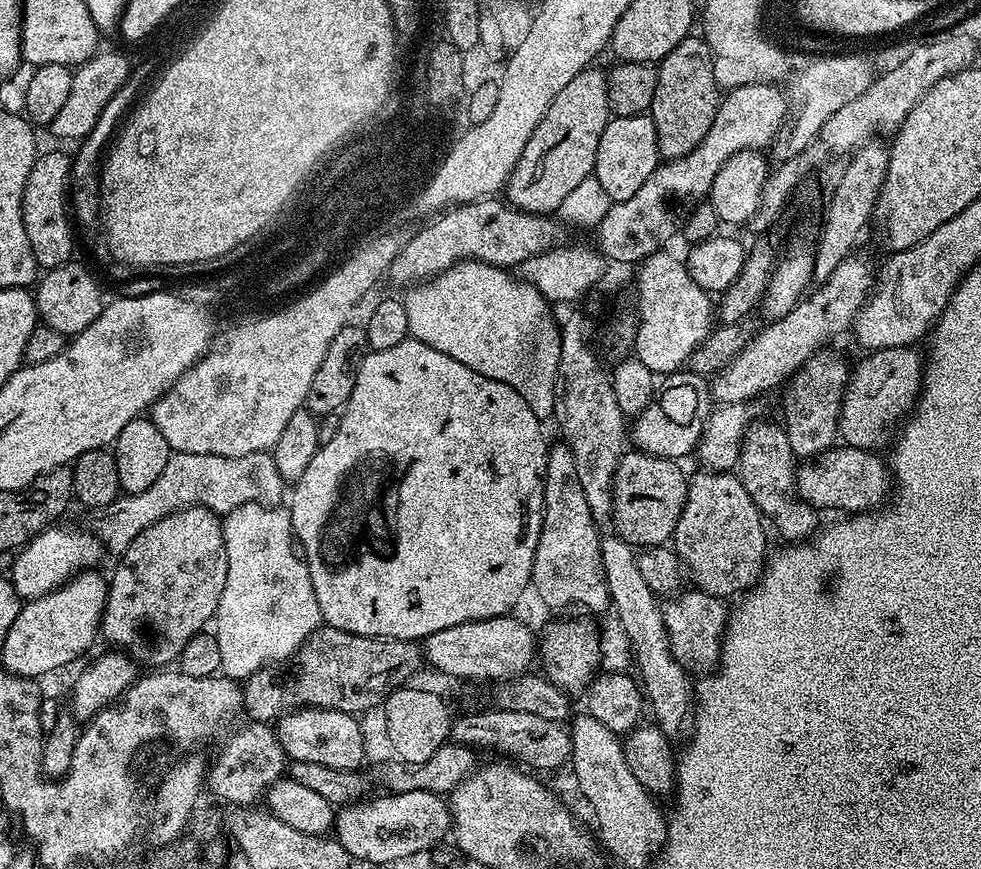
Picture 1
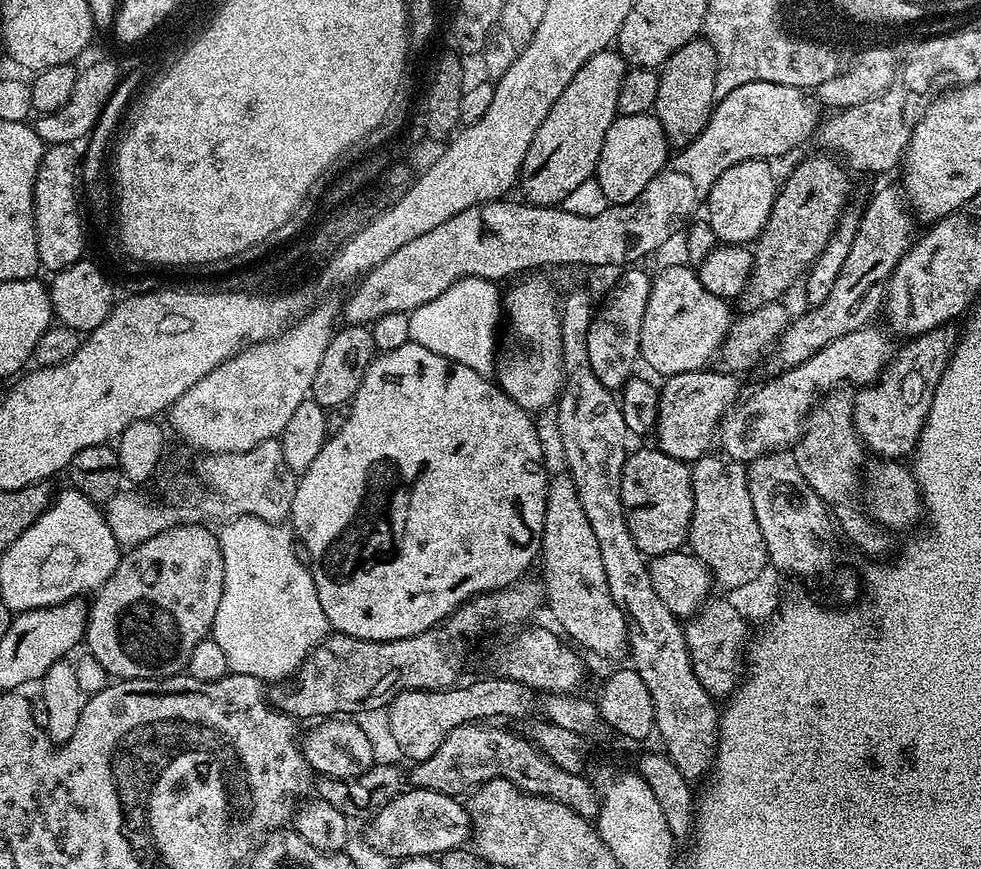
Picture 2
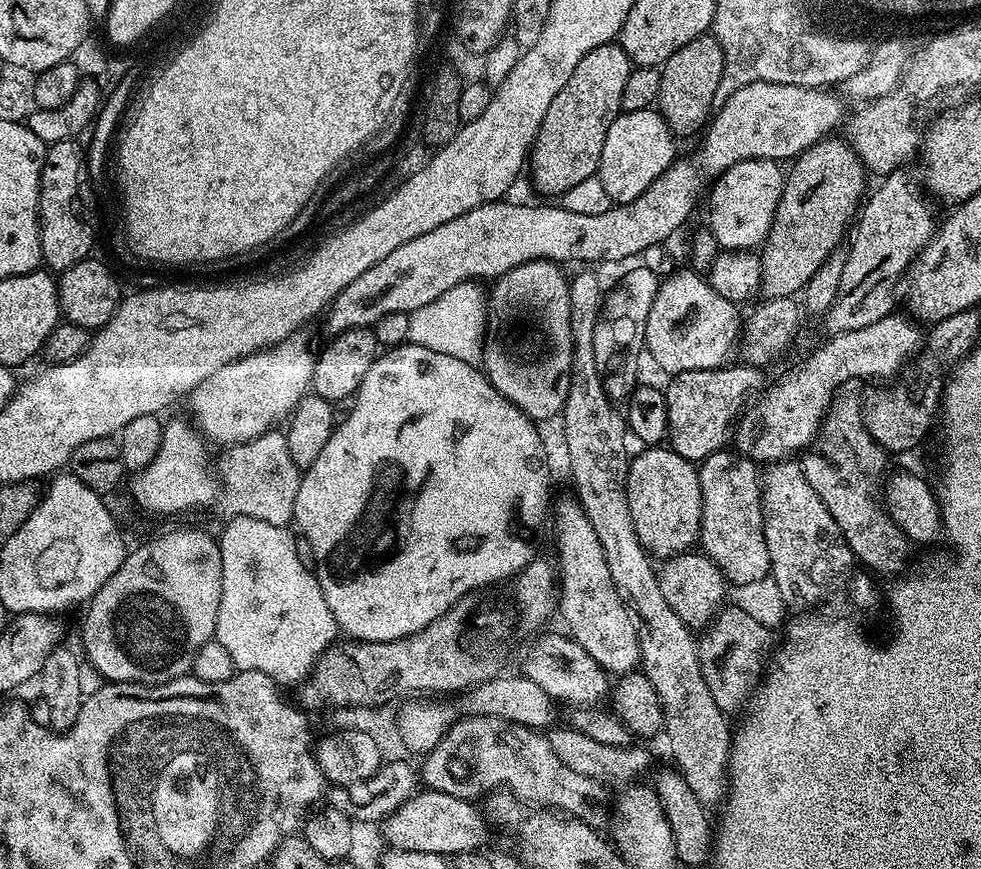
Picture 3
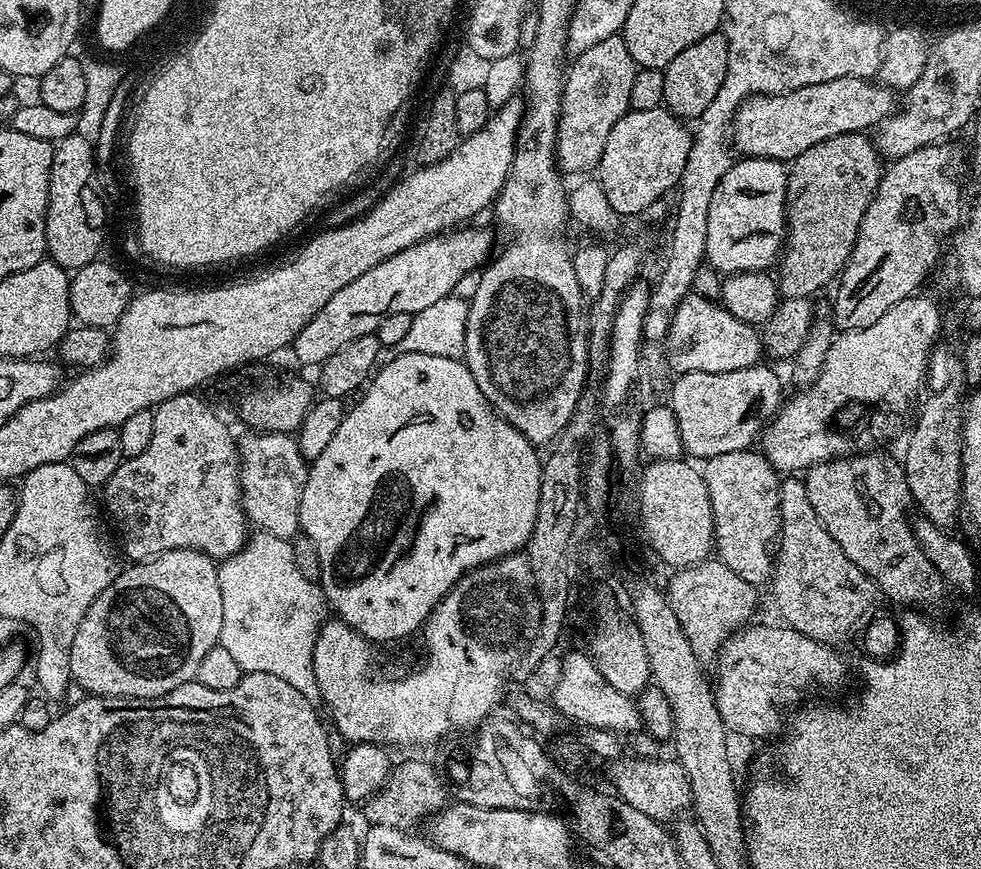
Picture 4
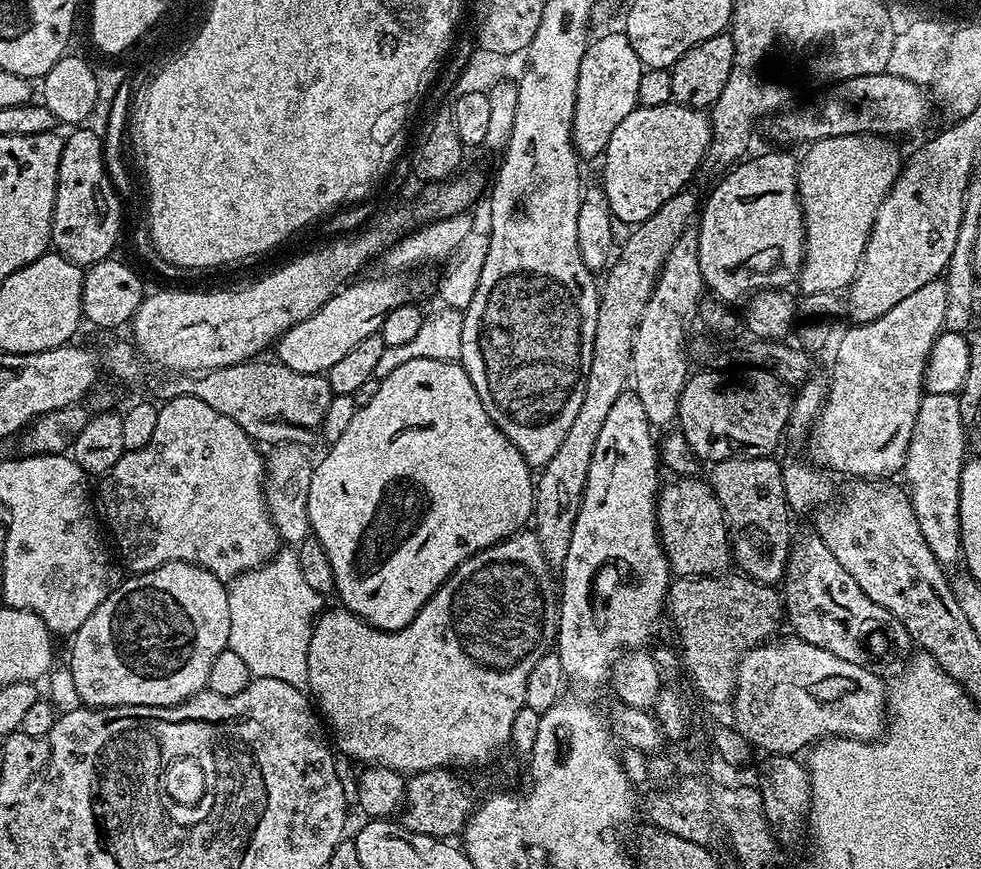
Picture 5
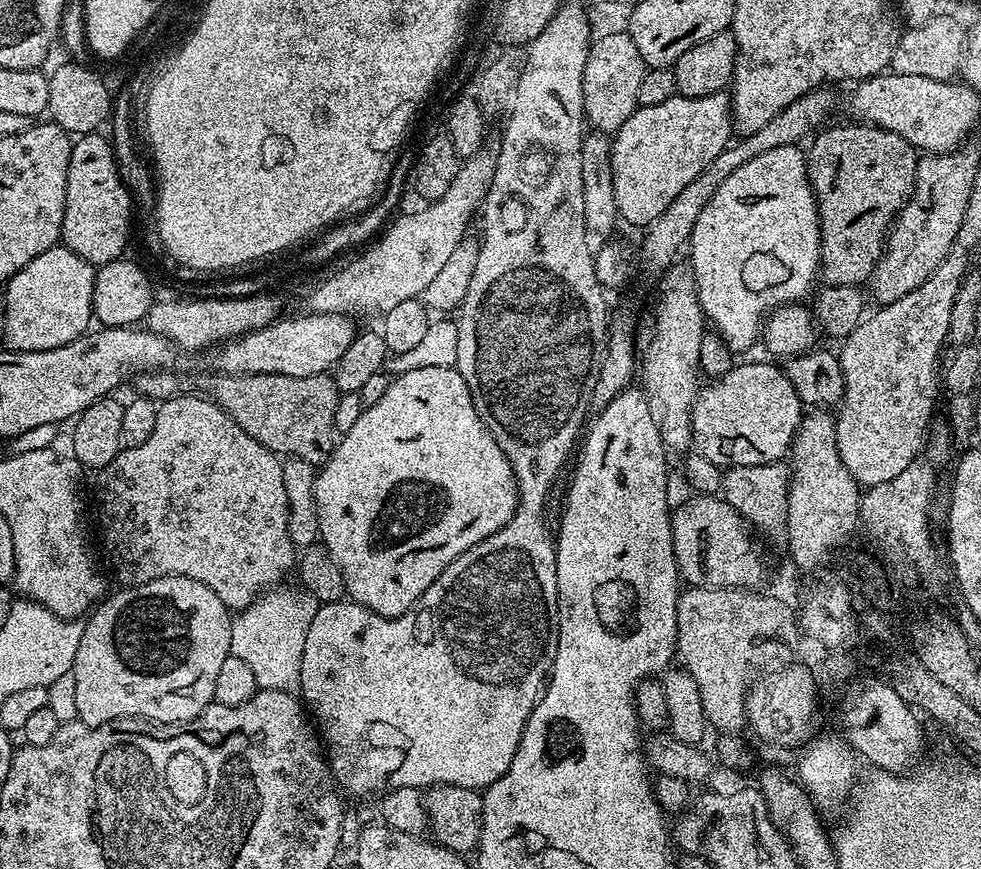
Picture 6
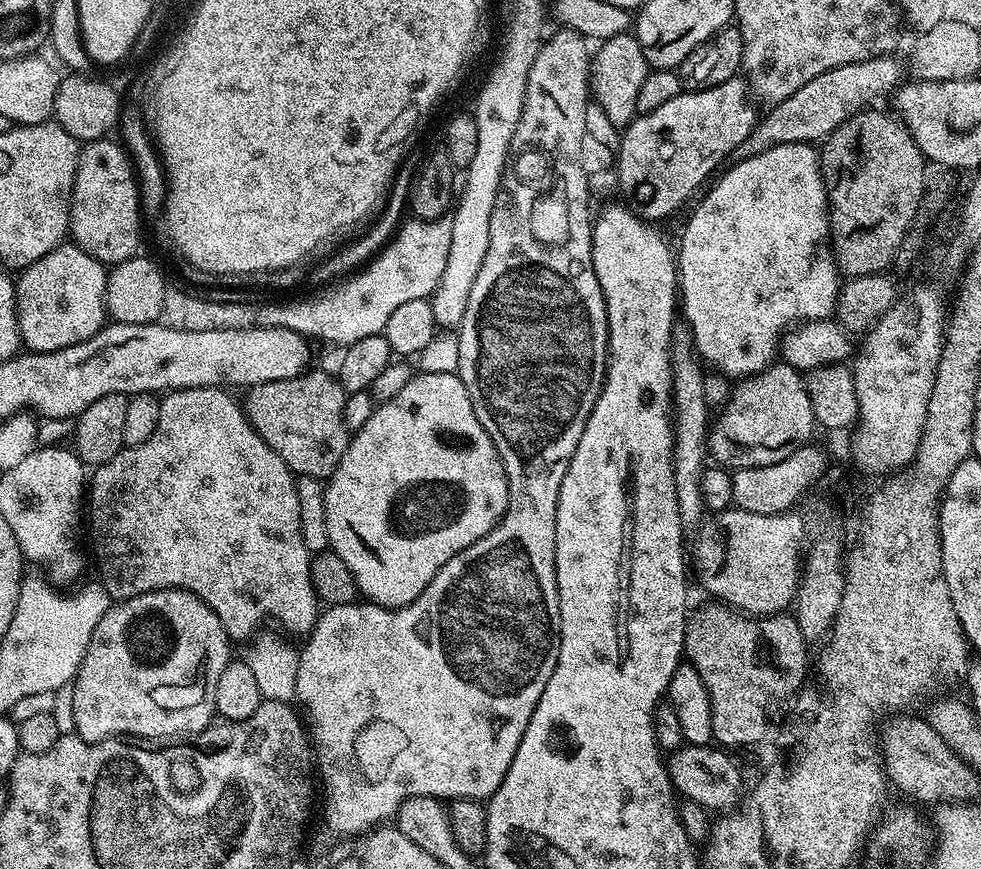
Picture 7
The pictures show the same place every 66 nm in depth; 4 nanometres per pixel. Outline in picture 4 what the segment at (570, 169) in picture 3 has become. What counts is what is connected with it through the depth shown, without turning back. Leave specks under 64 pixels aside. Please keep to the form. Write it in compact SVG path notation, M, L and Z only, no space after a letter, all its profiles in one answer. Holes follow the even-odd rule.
M620 34L594 42L590 50L575 57L571 64L564 78L564 97L560 100L556 166L564 174L588 174L591 168L593 171L599 165L602 150L606 150L606 138L610 138L610 130L614 130L614 122L629 111L630 89L634 86L638 65L630 50L626 50L626 42Z

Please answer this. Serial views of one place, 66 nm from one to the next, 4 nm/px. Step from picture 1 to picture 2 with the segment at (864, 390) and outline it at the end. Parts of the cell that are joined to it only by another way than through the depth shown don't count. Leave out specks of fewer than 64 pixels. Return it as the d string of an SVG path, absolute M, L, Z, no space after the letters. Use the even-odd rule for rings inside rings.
M955 323L911 337L905 348L895 349L892 359L884 365L884 371L854 396L854 426L869 453L877 452L875 455L880 458L904 458L915 449L934 402L934 390L938 390L938 382L956 349L957 339Z

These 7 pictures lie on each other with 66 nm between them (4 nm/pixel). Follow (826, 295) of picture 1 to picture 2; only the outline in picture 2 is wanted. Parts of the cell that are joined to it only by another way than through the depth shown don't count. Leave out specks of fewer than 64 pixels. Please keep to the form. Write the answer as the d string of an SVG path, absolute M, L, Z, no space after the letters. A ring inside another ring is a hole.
M899 187L880 188L873 194L872 201L866 208L863 207L850 254L842 265L840 277L834 283L830 296L820 305L809 307L808 312L802 313L797 320L795 317L780 335L780 343L774 352L777 369L798 366L834 342L834 338L869 327L875 321L872 319L884 306L888 280L914 243L912 220L914 216L910 205Z

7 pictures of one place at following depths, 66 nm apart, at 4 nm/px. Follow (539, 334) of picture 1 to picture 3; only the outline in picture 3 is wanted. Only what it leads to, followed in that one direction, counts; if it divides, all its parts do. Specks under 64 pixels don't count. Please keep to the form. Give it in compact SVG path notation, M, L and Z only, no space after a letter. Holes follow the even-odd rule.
M476 282L459 284L434 298L434 302L411 312L407 343L434 350L438 354L450 354L450 358L458 358L467 364L479 365L486 327L486 296L482 288L480 292L479 286Z

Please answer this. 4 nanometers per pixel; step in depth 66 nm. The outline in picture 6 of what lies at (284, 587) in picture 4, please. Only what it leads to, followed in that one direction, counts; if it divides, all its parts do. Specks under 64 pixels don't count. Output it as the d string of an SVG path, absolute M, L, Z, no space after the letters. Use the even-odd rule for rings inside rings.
M272 590L267 594L261 594L256 597L252 603L247 604L245 608L239 609L235 613L232 622L232 651L231 655L242 658L242 662L247 662L250 665L250 671L254 673L257 689L269 688L270 690L282 690L283 692L295 693L300 686L300 671L302 670L302 650L306 646L306 630L310 630L310 622L314 618L318 607L317 600L306 591L300 590L296 592L276 592L280 590Z

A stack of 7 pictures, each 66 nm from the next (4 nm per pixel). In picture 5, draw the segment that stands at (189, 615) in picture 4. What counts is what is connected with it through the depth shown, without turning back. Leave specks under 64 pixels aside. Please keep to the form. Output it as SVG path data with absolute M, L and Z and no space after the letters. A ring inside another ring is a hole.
M166 562L154 570L138 572L127 578L129 580L124 580L121 584L119 581L109 591L107 598L98 606L98 610L94 610L94 614L90 614L90 618L86 618L86 622L82 622L82 626L71 637L72 657L66 660L66 667L73 672L75 689L78 690L81 705L90 708L117 708L123 704L150 706L151 708L175 708L177 704L182 704L194 694L207 689L210 666L214 664L214 658L218 658L218 654L222 654L222 650L228 647L228 639L230 638L228 589L225 581L219 580L205 568L186 562Z

